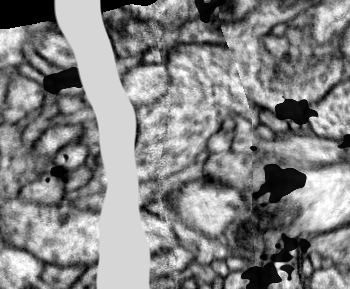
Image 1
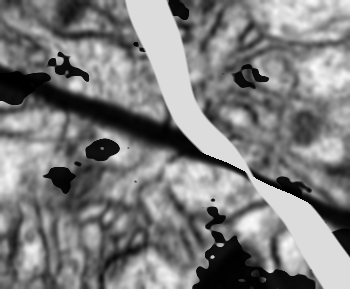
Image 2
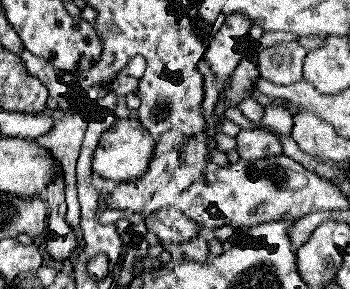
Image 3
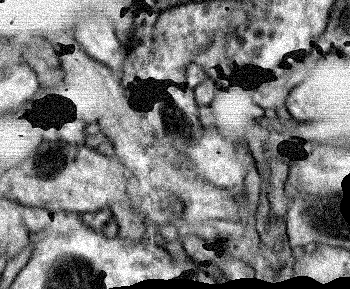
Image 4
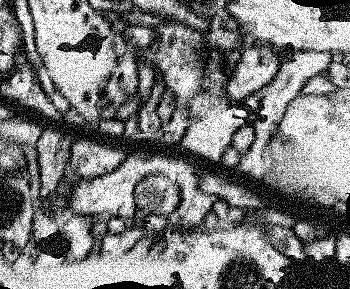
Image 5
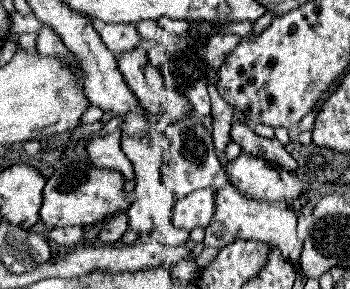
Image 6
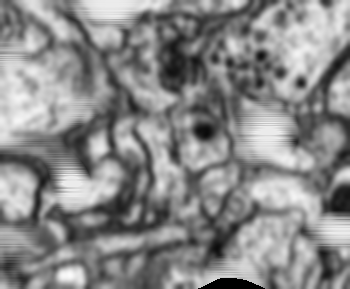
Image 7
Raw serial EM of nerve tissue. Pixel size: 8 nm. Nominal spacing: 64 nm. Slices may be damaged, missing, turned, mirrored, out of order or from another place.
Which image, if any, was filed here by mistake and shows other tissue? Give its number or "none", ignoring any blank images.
none

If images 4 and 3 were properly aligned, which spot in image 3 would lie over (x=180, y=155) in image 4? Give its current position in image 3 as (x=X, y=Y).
(x=153, y=146)

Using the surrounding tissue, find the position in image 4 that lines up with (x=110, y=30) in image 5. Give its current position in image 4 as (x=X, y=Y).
(x=253, y=13)

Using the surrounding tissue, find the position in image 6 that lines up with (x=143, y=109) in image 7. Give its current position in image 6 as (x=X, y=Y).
(x=153, y=112)

